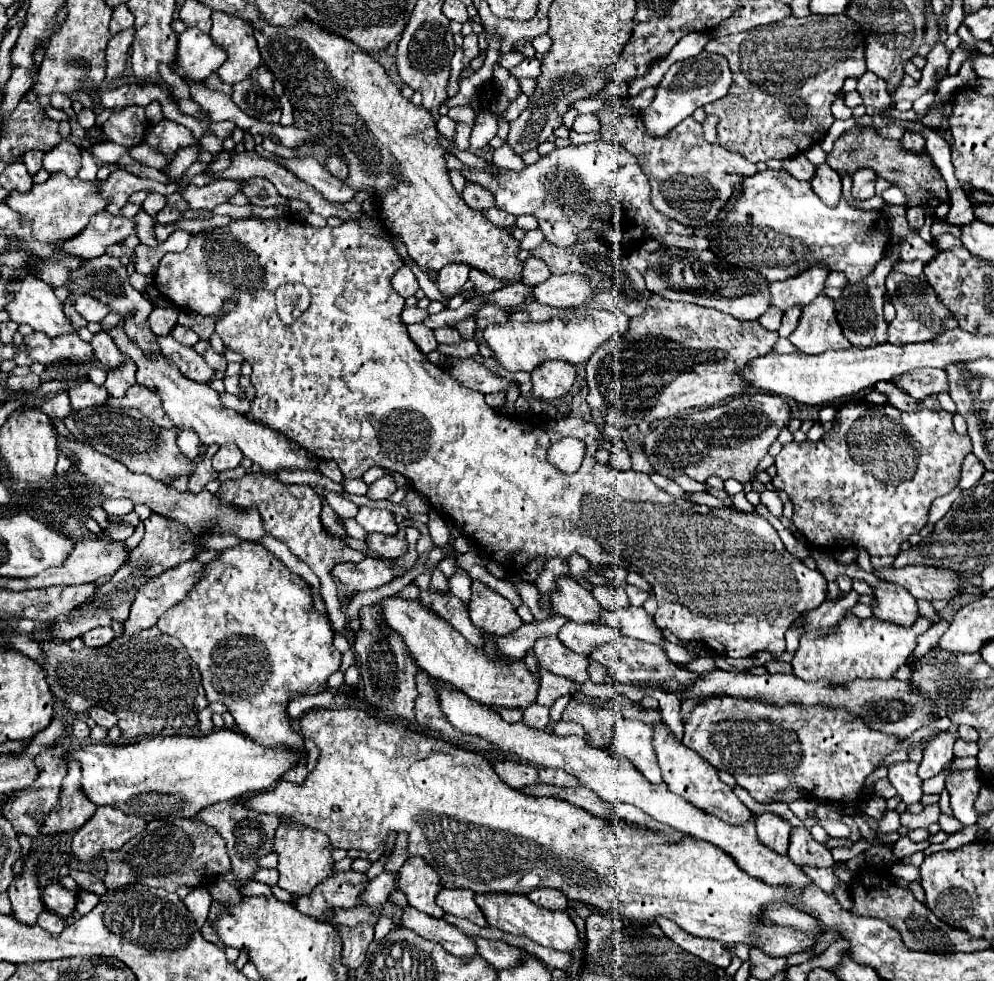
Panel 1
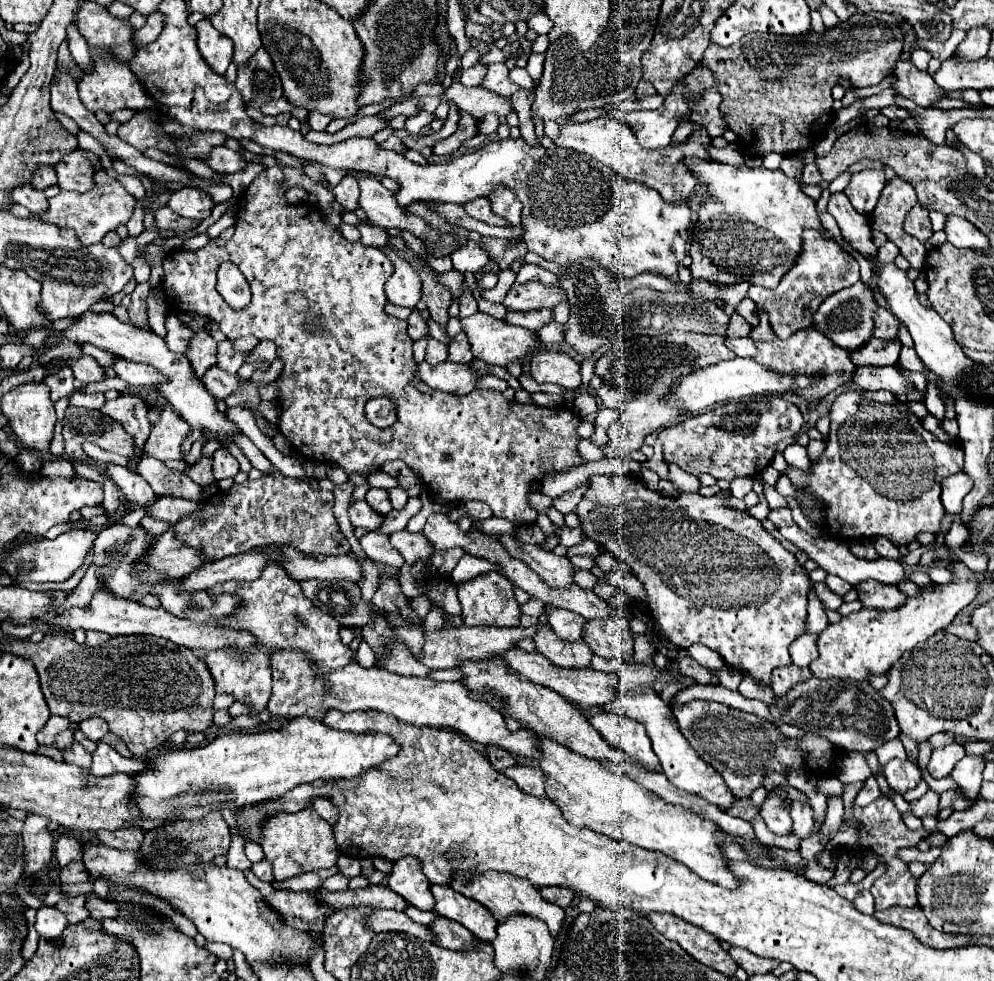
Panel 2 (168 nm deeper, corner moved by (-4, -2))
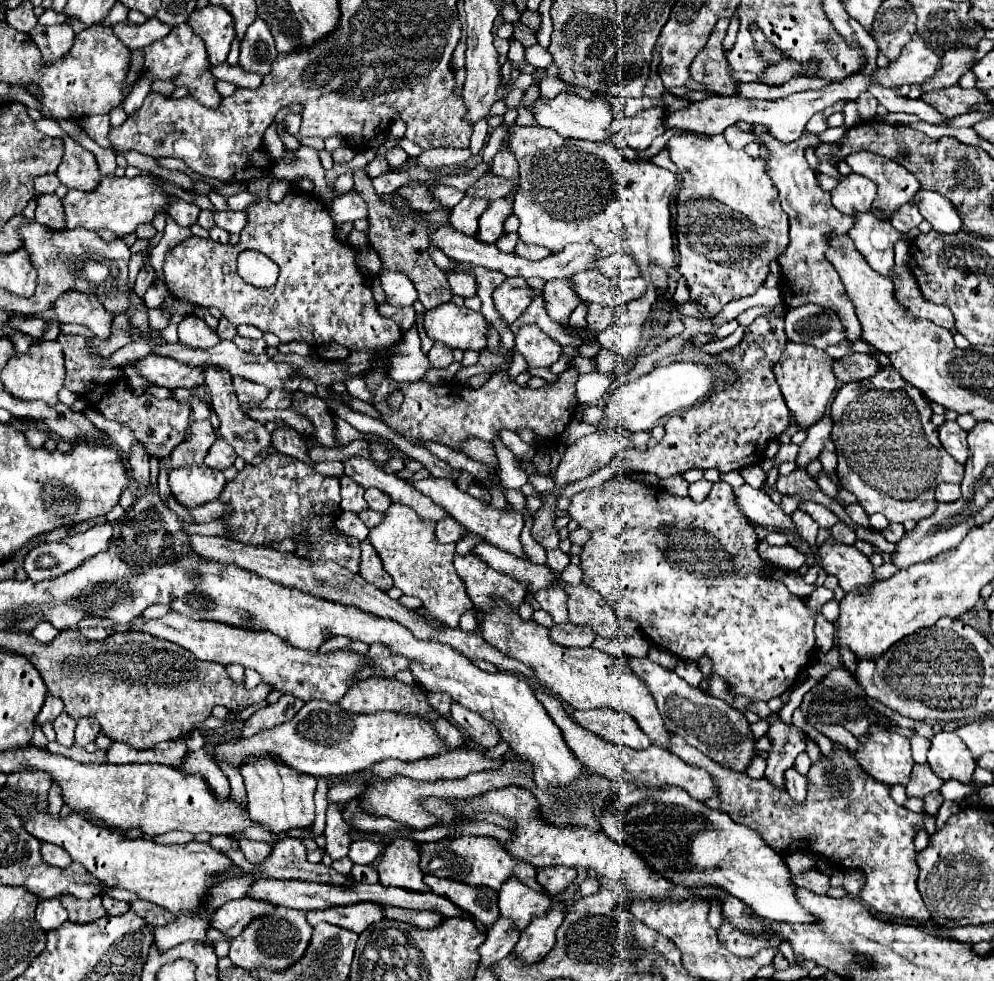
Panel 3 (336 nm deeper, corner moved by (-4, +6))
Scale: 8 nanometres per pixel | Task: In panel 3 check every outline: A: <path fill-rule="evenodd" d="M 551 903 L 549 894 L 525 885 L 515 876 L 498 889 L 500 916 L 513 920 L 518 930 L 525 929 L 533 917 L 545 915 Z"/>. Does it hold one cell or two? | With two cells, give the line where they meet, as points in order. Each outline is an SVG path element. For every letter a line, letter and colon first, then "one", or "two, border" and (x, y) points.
A: one

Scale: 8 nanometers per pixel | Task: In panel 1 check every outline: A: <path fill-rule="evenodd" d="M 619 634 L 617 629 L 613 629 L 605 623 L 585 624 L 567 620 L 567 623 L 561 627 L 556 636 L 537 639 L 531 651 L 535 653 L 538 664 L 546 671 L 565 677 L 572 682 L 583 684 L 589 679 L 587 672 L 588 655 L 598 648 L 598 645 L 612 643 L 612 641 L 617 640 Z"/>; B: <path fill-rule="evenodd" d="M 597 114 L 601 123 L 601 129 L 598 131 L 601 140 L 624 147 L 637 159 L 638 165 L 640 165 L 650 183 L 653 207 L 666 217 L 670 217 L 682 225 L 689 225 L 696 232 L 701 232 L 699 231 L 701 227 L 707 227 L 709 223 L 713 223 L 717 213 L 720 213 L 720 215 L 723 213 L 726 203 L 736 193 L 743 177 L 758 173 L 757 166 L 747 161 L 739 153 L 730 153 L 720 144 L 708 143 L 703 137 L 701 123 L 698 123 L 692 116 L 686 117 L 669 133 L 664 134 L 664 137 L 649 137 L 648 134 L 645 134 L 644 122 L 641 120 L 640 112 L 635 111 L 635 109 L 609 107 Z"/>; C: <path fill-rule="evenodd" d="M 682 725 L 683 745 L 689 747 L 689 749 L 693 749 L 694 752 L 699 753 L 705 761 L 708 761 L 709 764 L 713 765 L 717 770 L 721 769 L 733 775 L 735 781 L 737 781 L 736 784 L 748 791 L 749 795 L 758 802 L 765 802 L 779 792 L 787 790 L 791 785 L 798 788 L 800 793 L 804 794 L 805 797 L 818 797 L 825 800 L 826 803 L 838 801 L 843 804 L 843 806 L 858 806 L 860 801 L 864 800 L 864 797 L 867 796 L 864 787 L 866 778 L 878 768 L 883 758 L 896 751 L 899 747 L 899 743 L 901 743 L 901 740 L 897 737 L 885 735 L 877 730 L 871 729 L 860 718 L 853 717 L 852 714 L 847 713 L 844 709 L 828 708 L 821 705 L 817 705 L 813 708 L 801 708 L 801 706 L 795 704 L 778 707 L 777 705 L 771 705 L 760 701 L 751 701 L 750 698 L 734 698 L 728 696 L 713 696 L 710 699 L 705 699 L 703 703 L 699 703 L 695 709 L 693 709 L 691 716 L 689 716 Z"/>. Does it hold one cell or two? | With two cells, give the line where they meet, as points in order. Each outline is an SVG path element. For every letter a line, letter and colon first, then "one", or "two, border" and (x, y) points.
A: two, border (557, 636), (563, 644), (575, 652), (587, 656)
B: one
C: one

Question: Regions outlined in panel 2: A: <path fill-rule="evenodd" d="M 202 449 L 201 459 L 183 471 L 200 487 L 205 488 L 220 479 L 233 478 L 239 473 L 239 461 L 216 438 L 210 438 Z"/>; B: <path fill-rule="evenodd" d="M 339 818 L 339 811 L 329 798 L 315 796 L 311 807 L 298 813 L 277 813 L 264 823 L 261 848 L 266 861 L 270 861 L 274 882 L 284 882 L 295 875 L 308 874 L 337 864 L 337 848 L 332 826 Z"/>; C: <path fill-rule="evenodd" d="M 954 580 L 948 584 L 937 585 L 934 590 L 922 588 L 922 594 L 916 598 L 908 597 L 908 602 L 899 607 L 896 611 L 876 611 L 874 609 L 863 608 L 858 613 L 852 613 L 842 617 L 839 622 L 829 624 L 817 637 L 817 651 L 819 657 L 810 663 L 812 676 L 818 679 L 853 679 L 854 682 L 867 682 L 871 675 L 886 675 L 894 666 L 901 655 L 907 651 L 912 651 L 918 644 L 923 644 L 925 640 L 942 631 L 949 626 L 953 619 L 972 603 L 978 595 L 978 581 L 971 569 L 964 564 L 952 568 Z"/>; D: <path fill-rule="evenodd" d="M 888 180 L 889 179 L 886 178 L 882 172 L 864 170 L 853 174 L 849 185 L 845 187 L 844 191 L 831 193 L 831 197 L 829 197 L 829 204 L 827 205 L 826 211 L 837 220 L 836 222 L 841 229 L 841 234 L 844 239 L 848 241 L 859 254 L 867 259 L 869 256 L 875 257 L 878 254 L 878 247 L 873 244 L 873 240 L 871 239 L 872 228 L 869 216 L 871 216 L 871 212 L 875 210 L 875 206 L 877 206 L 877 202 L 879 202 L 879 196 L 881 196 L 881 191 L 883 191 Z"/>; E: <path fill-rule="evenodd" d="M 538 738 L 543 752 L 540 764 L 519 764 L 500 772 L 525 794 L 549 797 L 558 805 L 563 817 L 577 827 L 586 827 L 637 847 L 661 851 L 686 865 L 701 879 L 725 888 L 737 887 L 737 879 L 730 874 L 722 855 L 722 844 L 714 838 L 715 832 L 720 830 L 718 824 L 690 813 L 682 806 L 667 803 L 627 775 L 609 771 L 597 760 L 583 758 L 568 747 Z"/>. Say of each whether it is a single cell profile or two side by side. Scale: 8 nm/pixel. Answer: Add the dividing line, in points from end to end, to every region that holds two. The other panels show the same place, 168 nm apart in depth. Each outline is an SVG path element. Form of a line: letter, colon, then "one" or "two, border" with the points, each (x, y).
A: two, border (222, 446), (212, 455), (211, 459), (211, 470), (216, 480)
B: two, border (311, 806), (321, 816), (331, 826)
C: one
D: two, border (844, 191), (850, 204), (860, 214), (868, 217)
E: two, border (540, 764), (547, 778), (544, 786), (546, 795)

